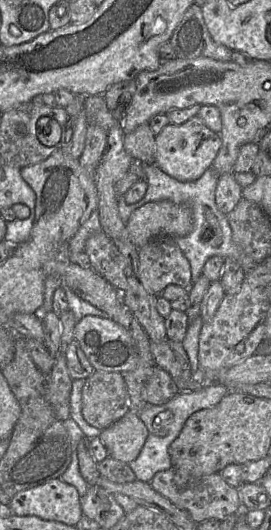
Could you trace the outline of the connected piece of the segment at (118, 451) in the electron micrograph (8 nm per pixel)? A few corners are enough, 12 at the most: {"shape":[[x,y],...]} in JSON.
{"shape":[[128,410],[99,438],[109,457],[129,464],[148,430]]}

